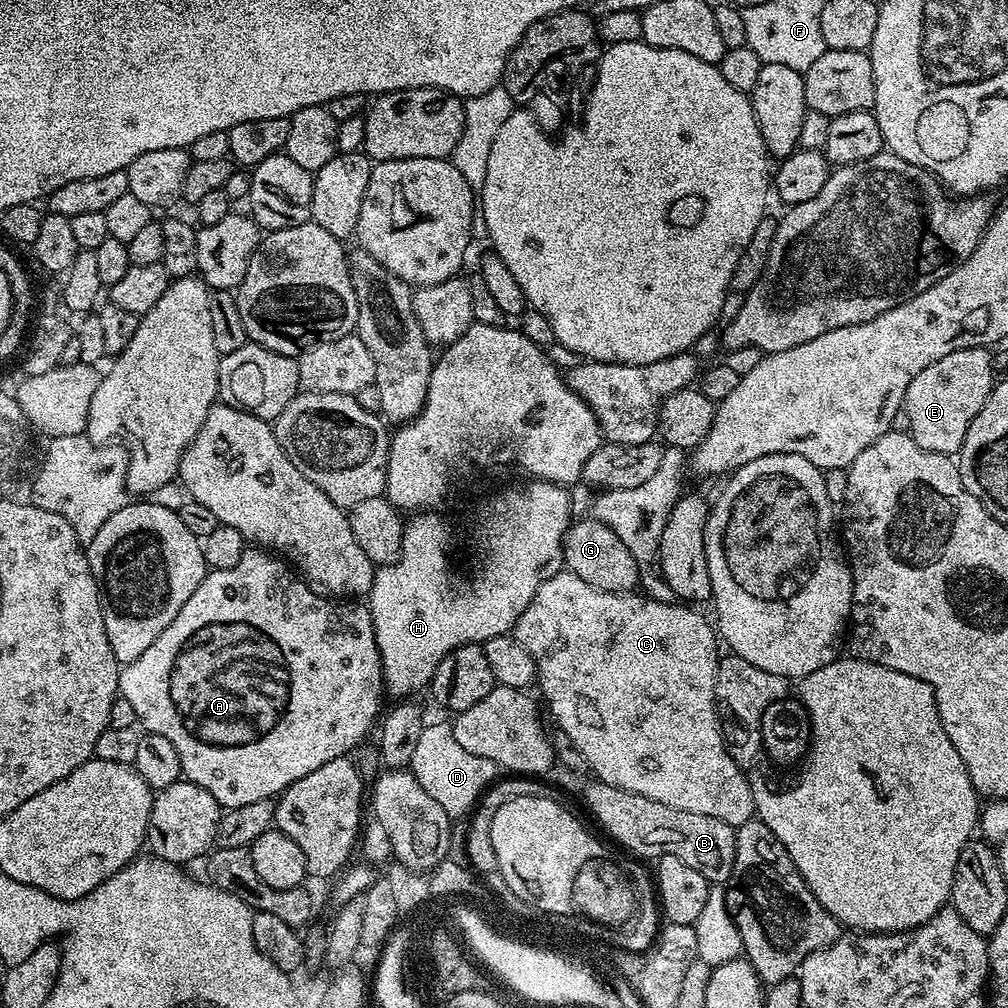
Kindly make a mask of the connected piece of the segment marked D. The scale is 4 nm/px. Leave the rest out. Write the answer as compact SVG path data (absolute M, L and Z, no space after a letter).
M429 723L418 737L418 746L414 750L414 758L410 771L418 778L418 784L450 818L467 817L475 809L486 789L497 779L498 769L490 758L478 758L478 754L470 754L458 746L454 739L451 723Z

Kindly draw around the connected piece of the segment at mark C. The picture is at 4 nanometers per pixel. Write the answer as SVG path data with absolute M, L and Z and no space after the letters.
M562 570L558 574L554 574L554 578L550 578L546 582L542 582L542 586L538 586L538 594L534 594L534 598L530 602L530 606L526 606L526 610L518 618L516 627L514 629L514 635L518 642L522 642L522 646L526 646L526 650L530 650L530 658L534 658L536 663L536 678L538 681L538 689L544 695L544 700L548 703L548 712L556 719L558 727L564 731L564 736L571 747L577 748L579 753L585 758L587 767L590 769L591 775L597 780L606 782L610 786L615 788L621 788L622 790L630 790L634 794L642 794L642 798L654 798L654 802L662 802L662 806L674 806L674 810L690 810L690 814L706 814L710 818L722 818L722 822L733 826L739 826L745 824L747 820L753 819L756 807L754 806L754 788L753 785L748 785L748 780L744 777L742 769L736 765L734 757L728 753L728 748L724 745L724 739L726 739L725 733L720 727L720 721L716 714L716 699L712 691L714 690L714 678L716 677L716 666L718 663L718 655L716 656L716 644L718 645L718 632L715 627L704 616L699 616L695 612L695 607L685 606L680 602L671 602L667 604L664 600L651 600L648 596L636 596L637 594L629 594L627 592L603 592L598 590L594 586L590 586L590 582L582 582L582 578L578 578L572 572Z

